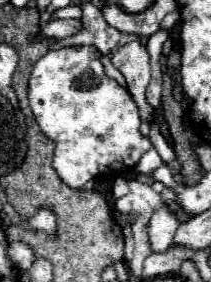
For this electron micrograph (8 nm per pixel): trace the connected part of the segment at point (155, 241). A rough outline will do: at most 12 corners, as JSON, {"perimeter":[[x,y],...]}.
{"perimeter":[[167,206],[149,220],[149,246],[155,254],[173,246],[179,222]]}

